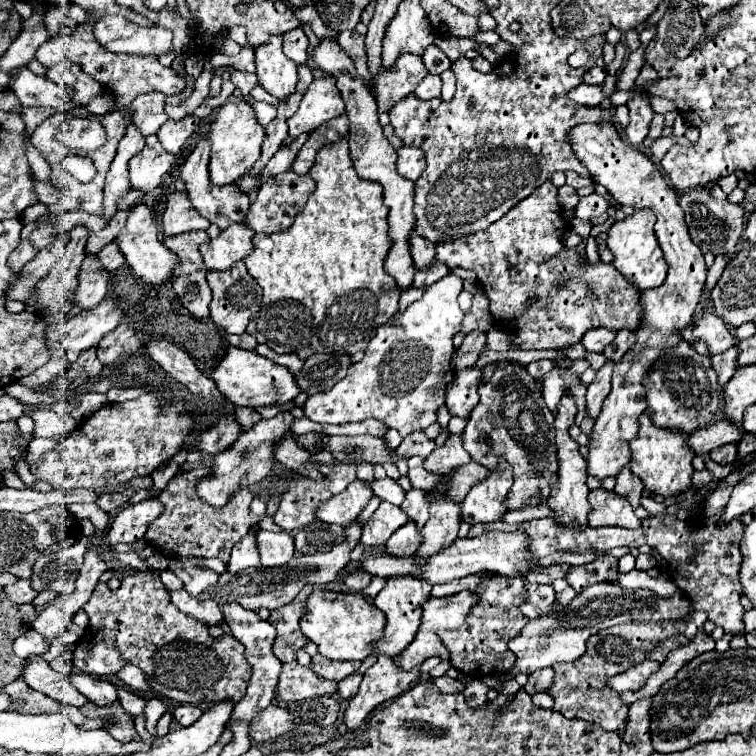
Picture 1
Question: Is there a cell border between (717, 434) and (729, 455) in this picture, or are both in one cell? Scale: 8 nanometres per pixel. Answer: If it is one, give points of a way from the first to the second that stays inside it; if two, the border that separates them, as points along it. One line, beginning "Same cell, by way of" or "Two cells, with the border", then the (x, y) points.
Two cells, with the border (710, 454), (714, 449), (722, 447), (722, 445), (727, 445), (730, 443), (737, 444)

